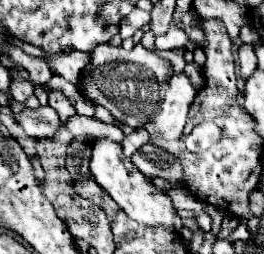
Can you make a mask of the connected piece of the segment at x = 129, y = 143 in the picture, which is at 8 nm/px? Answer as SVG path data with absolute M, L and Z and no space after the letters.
M137 128L129 136L125 136L125 140L123 140L125 156L131 156L135 150L139 150L143 144L147 144L147 138L149 138L149 134L145 128Z

